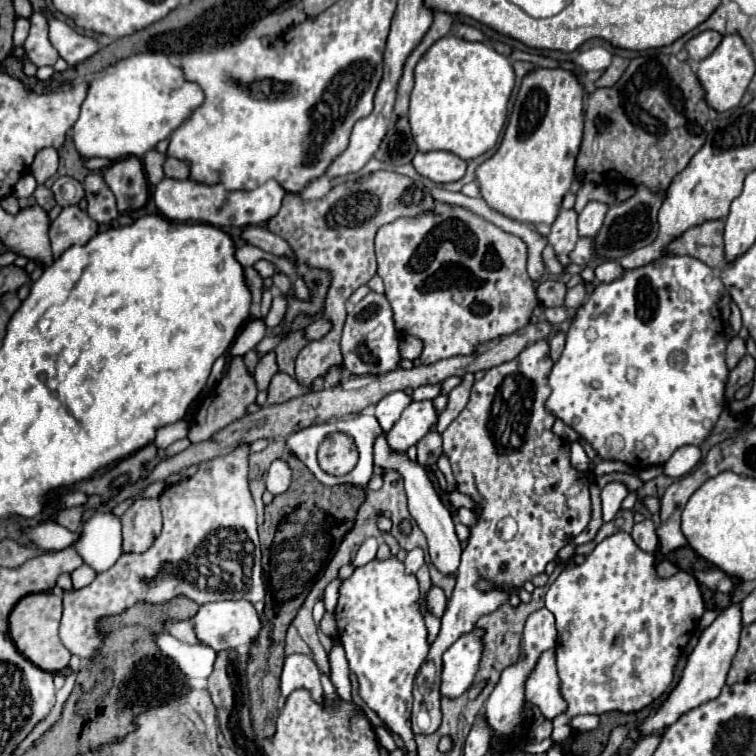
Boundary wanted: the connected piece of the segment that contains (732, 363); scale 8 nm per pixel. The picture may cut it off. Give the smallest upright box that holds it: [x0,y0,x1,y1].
[726,337,746,369]

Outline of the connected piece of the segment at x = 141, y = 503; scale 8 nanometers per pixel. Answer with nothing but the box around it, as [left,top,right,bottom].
[122,497,162,553]

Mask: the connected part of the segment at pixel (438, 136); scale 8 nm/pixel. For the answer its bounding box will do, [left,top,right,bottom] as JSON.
[408,37,514,183]

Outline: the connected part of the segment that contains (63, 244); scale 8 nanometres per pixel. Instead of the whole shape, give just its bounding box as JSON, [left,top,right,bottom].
[50,207,98,257]

